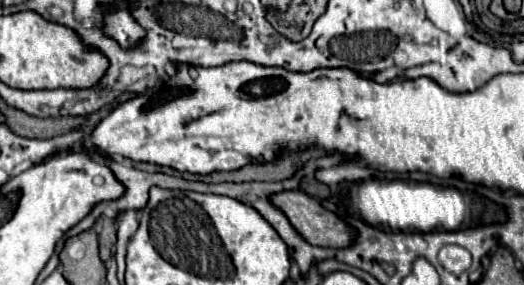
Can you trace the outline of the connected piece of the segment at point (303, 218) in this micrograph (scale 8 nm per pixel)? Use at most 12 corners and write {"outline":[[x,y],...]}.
{"outline":[[303,191],[271,195],[311,245],[347,247],[353,231]]}

